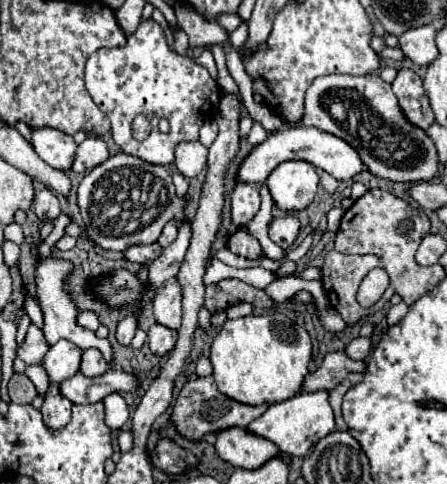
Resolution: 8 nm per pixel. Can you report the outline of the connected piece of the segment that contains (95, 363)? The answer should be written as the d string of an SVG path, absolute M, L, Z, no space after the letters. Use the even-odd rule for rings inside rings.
M88 348L83 352L81 358L81 372L85 376L101 376L109 370L109 364L103 360L103 356L99 354L96 348Z

